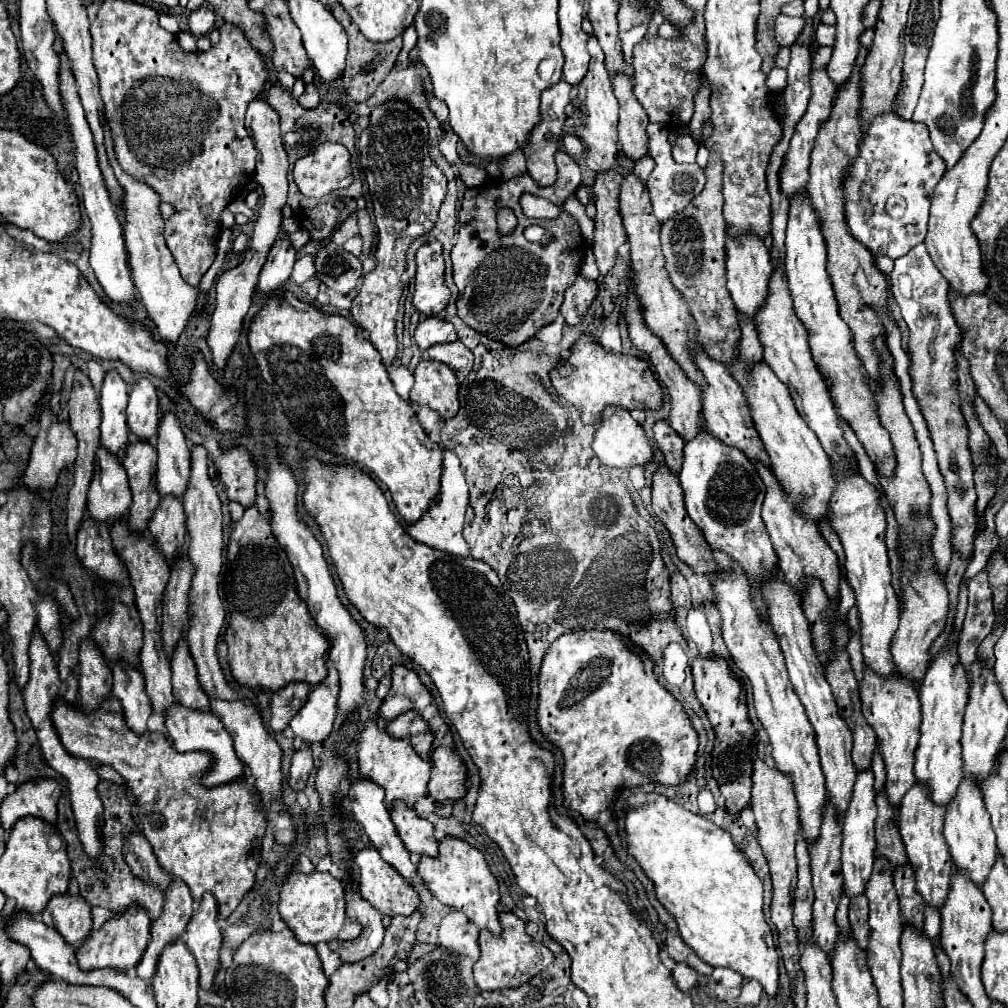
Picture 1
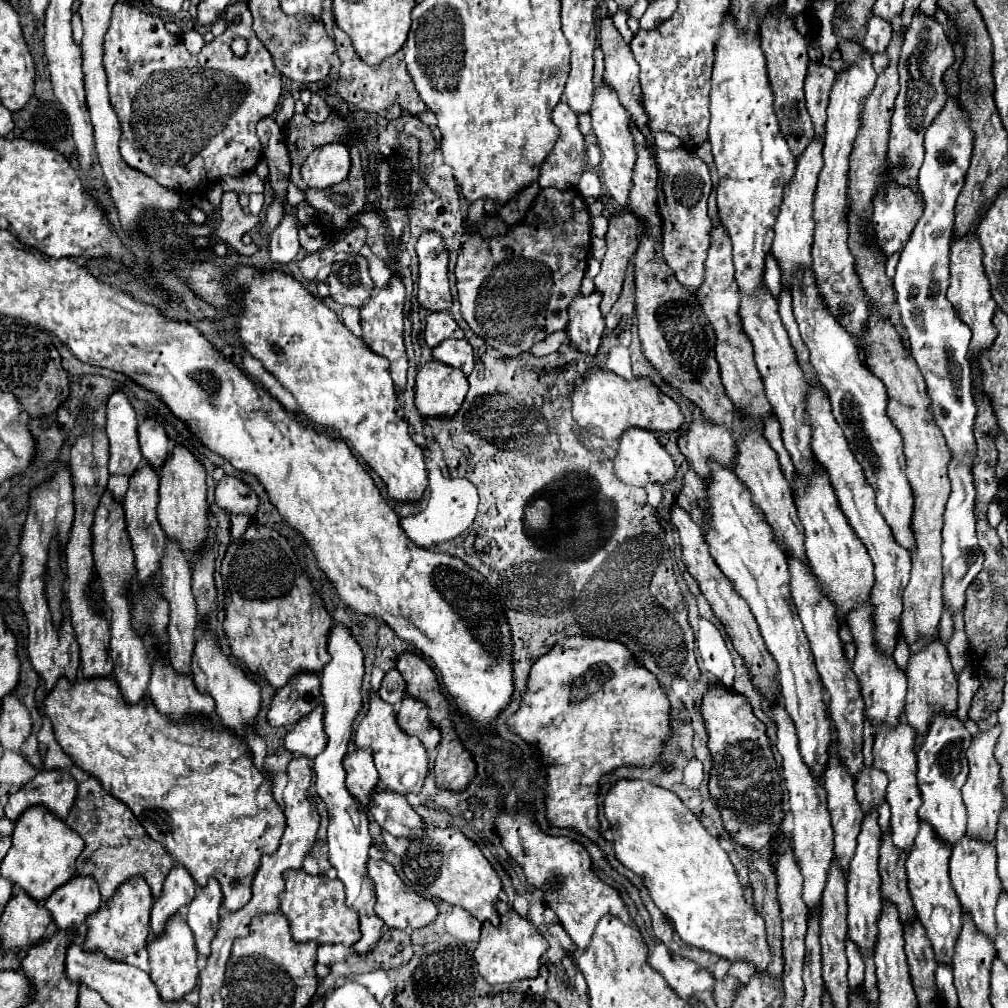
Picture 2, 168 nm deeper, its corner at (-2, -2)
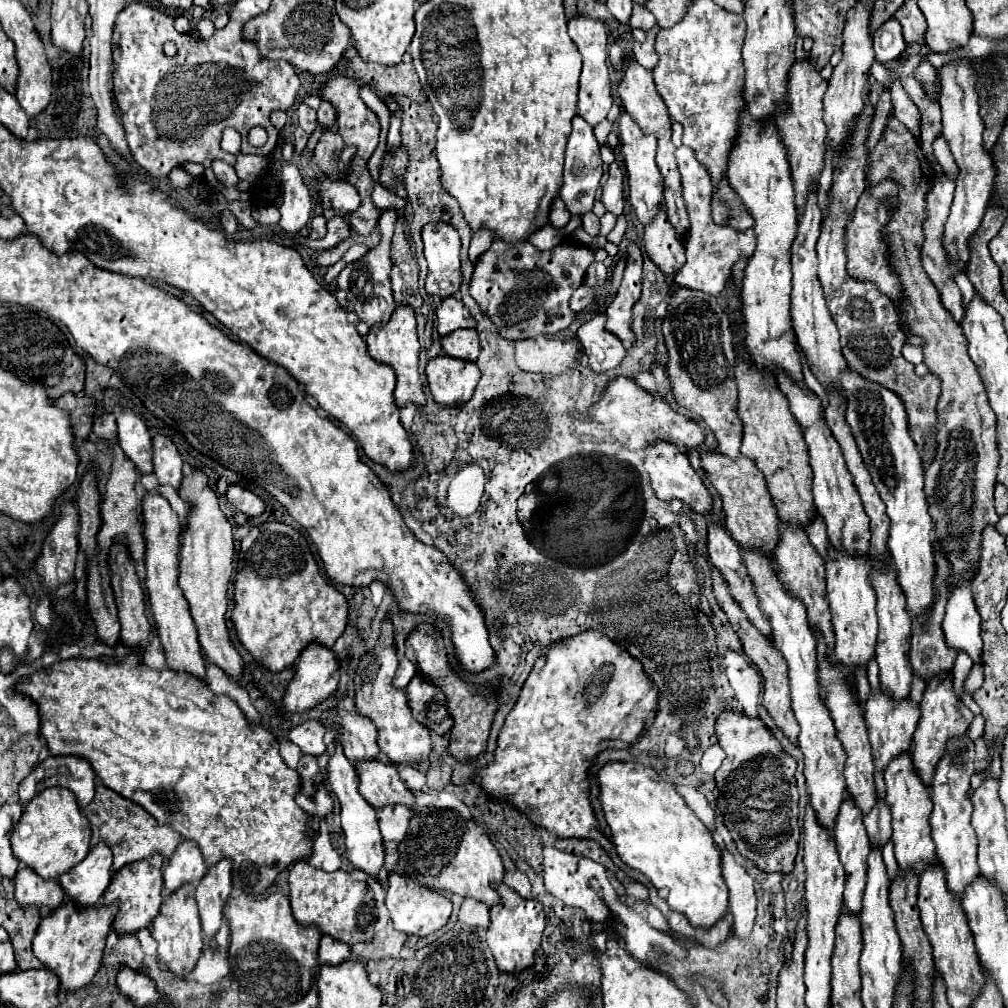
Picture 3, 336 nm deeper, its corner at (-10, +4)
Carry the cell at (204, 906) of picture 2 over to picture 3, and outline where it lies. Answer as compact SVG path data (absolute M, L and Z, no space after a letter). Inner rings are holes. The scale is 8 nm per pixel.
M221 860L217 866L207 870L207 874L203 876L195 890L201 928L205 936L213 938L219 932L229 894L231 894L231 862Z

